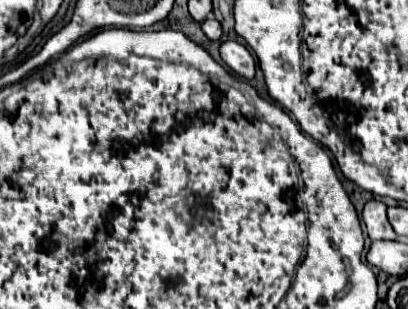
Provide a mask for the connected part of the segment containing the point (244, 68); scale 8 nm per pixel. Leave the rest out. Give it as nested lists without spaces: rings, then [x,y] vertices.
[[[229,40],[229,42],[221,44],[221,58],[233,70],[233,74],[237,74],[239,78],[245,78],[245,80],[255,78],[255,60],[253,60],[251,52],[245,46],[241,46],[239,42]]]

